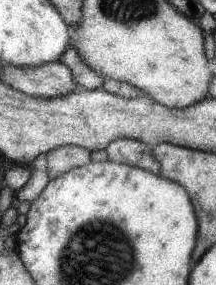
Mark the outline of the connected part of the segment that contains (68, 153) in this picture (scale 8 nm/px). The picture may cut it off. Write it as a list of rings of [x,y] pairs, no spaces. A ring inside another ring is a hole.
[[[65,145],[50,150],[47,154],[47,176],[55,180],[62,174],[83,166],[92,160],[92,153],[81,146]]]

